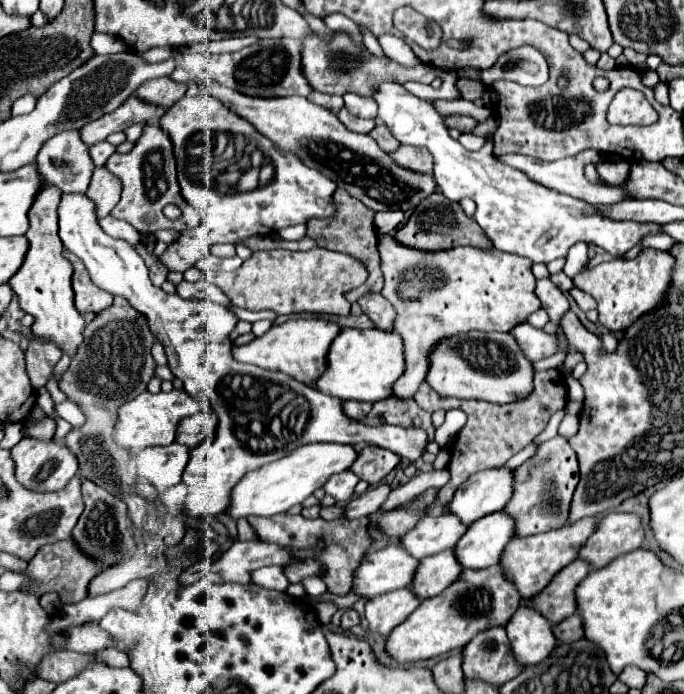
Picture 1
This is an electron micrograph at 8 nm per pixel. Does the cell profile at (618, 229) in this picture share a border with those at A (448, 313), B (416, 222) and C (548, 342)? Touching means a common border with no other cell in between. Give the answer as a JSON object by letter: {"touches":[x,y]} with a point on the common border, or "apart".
{"A":{"touches":[513,253]},"B":{"touches":[483,231]},"C":"apart"}

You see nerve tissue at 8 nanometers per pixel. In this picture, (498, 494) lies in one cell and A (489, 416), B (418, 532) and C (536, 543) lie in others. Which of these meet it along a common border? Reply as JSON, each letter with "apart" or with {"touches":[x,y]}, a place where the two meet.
{"A":{"touches":[473,474]},"B":{"touches":[458,517]},"C":"apart"}

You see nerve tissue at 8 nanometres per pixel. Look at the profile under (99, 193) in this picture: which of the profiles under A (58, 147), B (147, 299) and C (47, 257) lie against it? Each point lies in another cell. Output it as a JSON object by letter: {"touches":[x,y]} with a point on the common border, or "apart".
{"A":{"touches":[90,179]},"B":{"touches":[94,204]},"C":"apart"}

